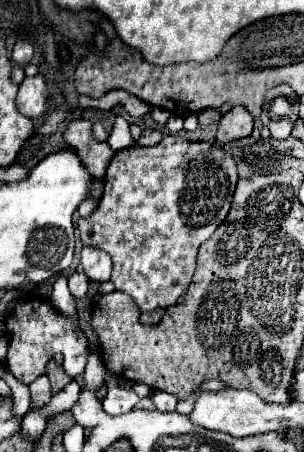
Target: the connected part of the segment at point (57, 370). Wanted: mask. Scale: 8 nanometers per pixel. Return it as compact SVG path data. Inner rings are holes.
M53 359L47 363L47 371L45 371L45 375L47 375L49 381L51 381L51 391L53 391L53 393L59 393L59 391L71 381L71 379L65 375L63 367L57 365Z

